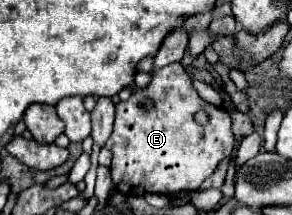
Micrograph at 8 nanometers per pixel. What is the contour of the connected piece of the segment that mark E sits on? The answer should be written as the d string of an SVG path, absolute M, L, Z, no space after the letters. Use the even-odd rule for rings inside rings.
M180 62L168 64L158 70L146 90L136 90L128 100L116 106L114 130L106 142L112 152L112 182L124 196L144 194L176 194L182 190L194 192L216 170L216 166L232 154L230 116L208 102L204 102L192 86ZM150 100L152 108L146 110L144 102ZM204 110L208 124L198 124L194 114Z

